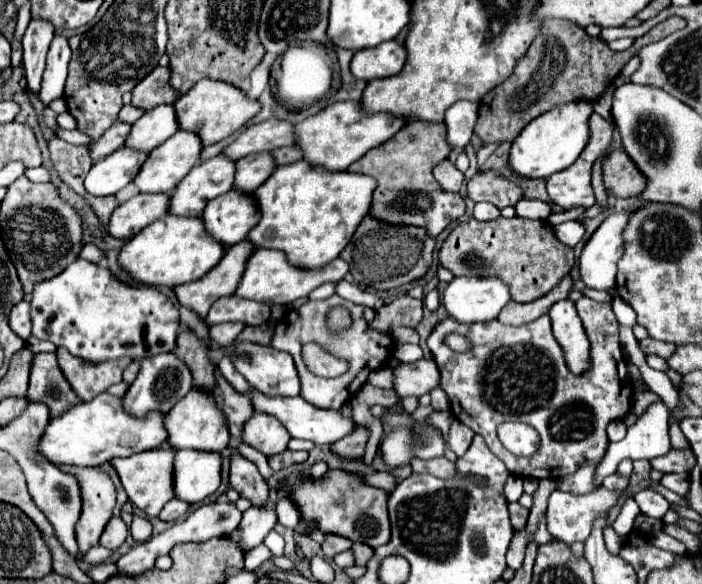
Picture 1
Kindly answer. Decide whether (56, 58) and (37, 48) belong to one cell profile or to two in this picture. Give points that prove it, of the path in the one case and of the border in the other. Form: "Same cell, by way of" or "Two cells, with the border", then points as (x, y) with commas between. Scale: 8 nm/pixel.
Two cells, with the border (39, 96), (43, 73), (46, 67), (47, 53), (49, 52), (51, 43), (53, 42), (55, 36)

